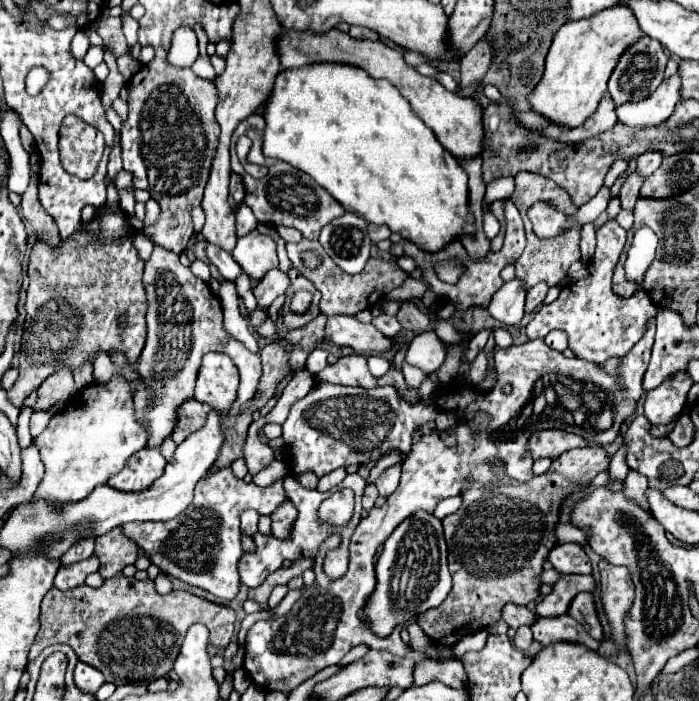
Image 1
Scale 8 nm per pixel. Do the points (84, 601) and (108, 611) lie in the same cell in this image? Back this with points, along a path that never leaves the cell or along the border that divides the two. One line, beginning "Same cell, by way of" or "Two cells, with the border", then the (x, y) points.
Same cell, by way of (95, 613)

